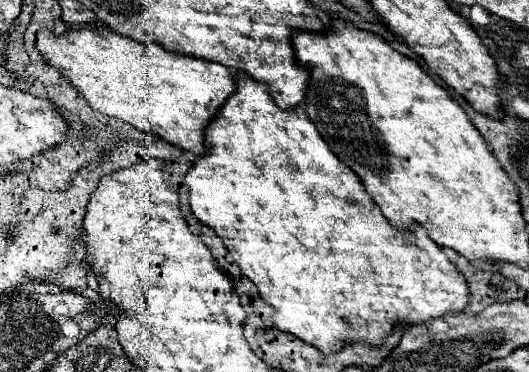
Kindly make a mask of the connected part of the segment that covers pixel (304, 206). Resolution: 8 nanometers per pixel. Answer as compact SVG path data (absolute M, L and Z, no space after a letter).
M238 71L236 73L236 89L230 95L230 99L226 99L226 103L218 109L216 119L210 121L210 125L206 127L206 153L200 155L192 167L188 169L188 173L184 175L184 185L190 189L190 207L194 217L208 225L218 237L222 237L226 249L230 251L232 259L238 263L238 267L242 269L242 273L258 287L260 297L272 305L276 309L274 315L274 325L280 331L292 333L298 339L306 341L308 345L314 345L316 349L320 349L324 355L330 355L334 351L338 351L342 345L346 343L354 343L358 339L364 339L368 343L378 345L380 339L392 329L392 325L396 321L402 321L404 325L416 325L416 323L424 323L432 317L438 315L446 315L450 311L462 311L468 303L468 285L464 281L464 277L458 273L456 265L448 261L448 257L442 253L440 247L436 247L436 243L428 237L426 229L420 223L414 223L410 231L404 229L396 229L388 223L388 219L384 219L380 207L376 207L374 199L366 193L364 183L358 179L358 175L354 175L350 171L348 165L344 165L326 145L326 141L320 137L318 129L314 127L314 123L308 119L306 111L296 105L292 109L280 109L272 97L268 95L268 89L264 87L264 83L258 83L256 79L252 79L248 73Z

